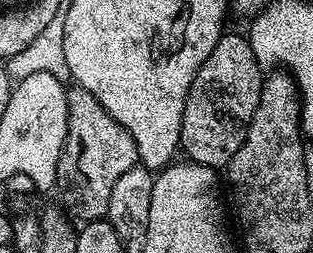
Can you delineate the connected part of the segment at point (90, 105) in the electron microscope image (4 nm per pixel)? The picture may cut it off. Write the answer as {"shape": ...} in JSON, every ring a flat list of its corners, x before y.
{"shape":[[79,86,69,87,66,140,58,158,55,183,64,199,63,207,76,220,80,219,80,222,105,219,114,182,118,182,118,178,122,178,126,170,137,167,137,164,136,143,134,138,130,138,128,131,114,122,114,118,110,118,110,114,94,98,94,94]]}

